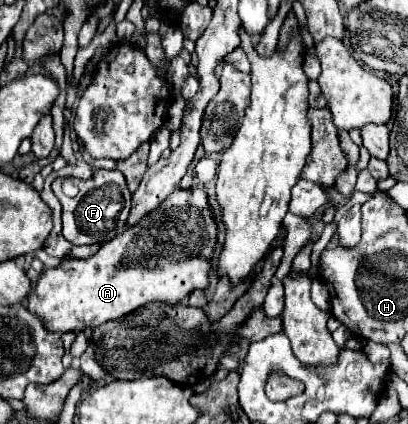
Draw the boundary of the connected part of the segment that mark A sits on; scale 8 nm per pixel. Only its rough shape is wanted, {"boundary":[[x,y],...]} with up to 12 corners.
{"boundary":[[175,190],[95,256],[43,270],[47,332],[207,288],[217,224]]}

